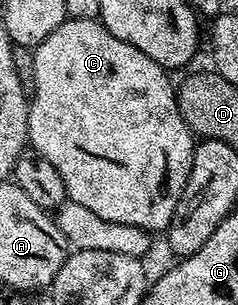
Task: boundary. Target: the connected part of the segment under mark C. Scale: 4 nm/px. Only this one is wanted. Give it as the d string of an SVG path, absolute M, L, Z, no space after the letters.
M65 18L50 34L37 44L32 56L32 84L30 80L30 103L28 106L28 144L46 158L46 162L54 165L54 170L58 170L58 175L62 177L62 182L66 182L66 194L69 201L78 206L86 206L93 214L98 214L98 218L106 218L106 222L122 222L126 226L138 226L144 228L149 234L163 233L178 206L178 198L190 178L192 169L192 149L194 147L194 137L192 131L186 126L186 122L180 113L180 107L176 101L176 88L174 80L170 77L169 69L158 66L154 58L146 58L138 46L130 46L130 42L122 42L122 38L114 38L110 30L99 20L70 20Z

